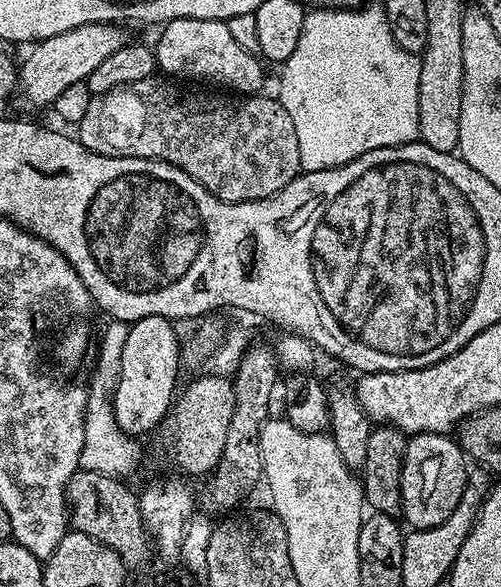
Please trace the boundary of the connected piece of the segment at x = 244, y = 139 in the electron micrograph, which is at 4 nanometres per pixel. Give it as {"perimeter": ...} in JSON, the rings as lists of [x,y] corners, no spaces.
{"perimeter":[[[155,75],[148,79],[140,79],[140,83],[128,83],[119,89],[91,96],[88,111],[85,113],[84,119],[80,119],[80,123],[76,126],[78,141],[86,149],[91,149],[94,153],[105,157],[139,157],[153,161],[167,161],[169,165],[174,165],[180,171],[192,175],[192,179],[196,179],[196,183],[200,183],[209,193],[225,201],[259,201],[265,197],[271,197],[281,191],[293,177],[298,176],[302,164],[300,163],[300,143],[296,143],[296,127],[292,124],[288,111],[284,111],[277,96],[226,95],[230,97],[217,97],[214,93],[193,93],[192,90],[181,89],[178,85],[181,84],[175,83],[165,76]]]}

